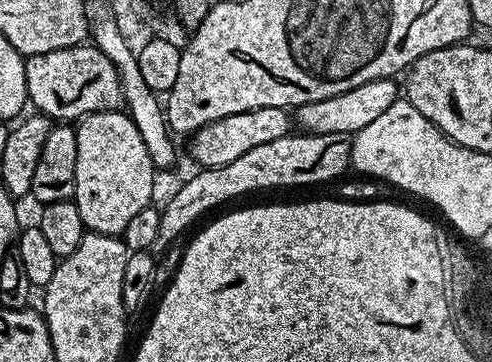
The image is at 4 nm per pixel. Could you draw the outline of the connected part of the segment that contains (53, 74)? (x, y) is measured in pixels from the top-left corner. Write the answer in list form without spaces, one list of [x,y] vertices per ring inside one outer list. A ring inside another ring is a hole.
[[[94,45],[26,56],[24,76],[27,78],[28,102],[36,112],[53,121],[80,121],[97,111],[118,110],[123,103],[119,73],[110,58]]]

